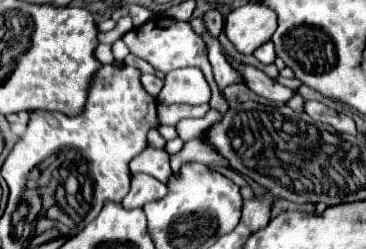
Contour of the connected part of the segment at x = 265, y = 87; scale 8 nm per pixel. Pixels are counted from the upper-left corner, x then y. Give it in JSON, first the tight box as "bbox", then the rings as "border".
{"bbox":[229,59,295,103],"border":[[[229,59],[229,63],[231,63],[237,71],[243,73],[243,77],[245,77],[245,81],[247,81],[247,87],[249,87],[251,91],[255,91],[257,95],[261,95],[261,97],[265,97],[265,99],[269,99],[269,101],[275,101],[275,103],[289,103],[289,101],[293,99],[293,95],[295,95],[293,89],[275,83],[273,79],[269,79],[269,77],[267,77],[265,73],[261,73],[259,69],[249,67],[249,65],[245,67],[245,65],[235,63],[235,61],[231,61],[231,59]]]}

